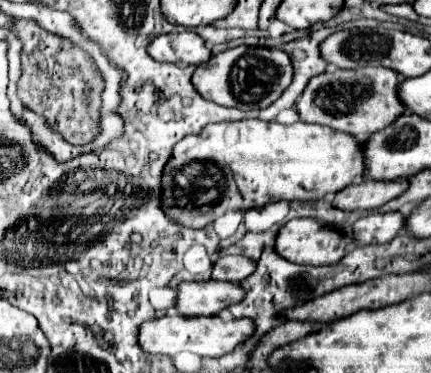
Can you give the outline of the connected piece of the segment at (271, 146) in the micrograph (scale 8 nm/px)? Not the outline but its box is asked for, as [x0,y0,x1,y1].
[161,119,361,229]

